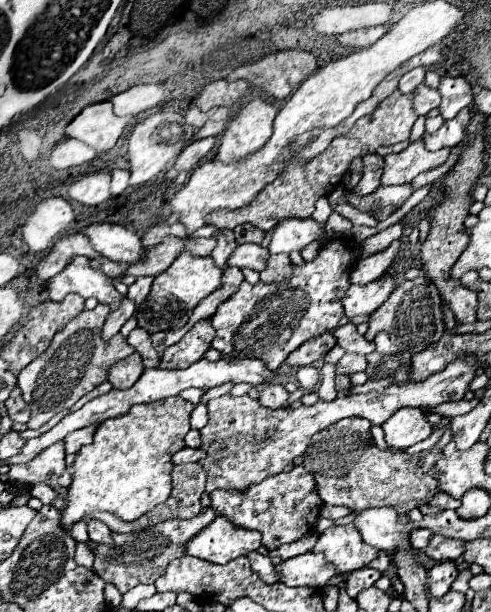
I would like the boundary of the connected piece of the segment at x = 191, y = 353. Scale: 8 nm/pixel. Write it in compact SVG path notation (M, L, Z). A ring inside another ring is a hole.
M203 319L203 323L193 325L179 343L165 349L161 355L163 369L185 369L203 357L203 353L211 347L215 331L211 327L211 319Z

